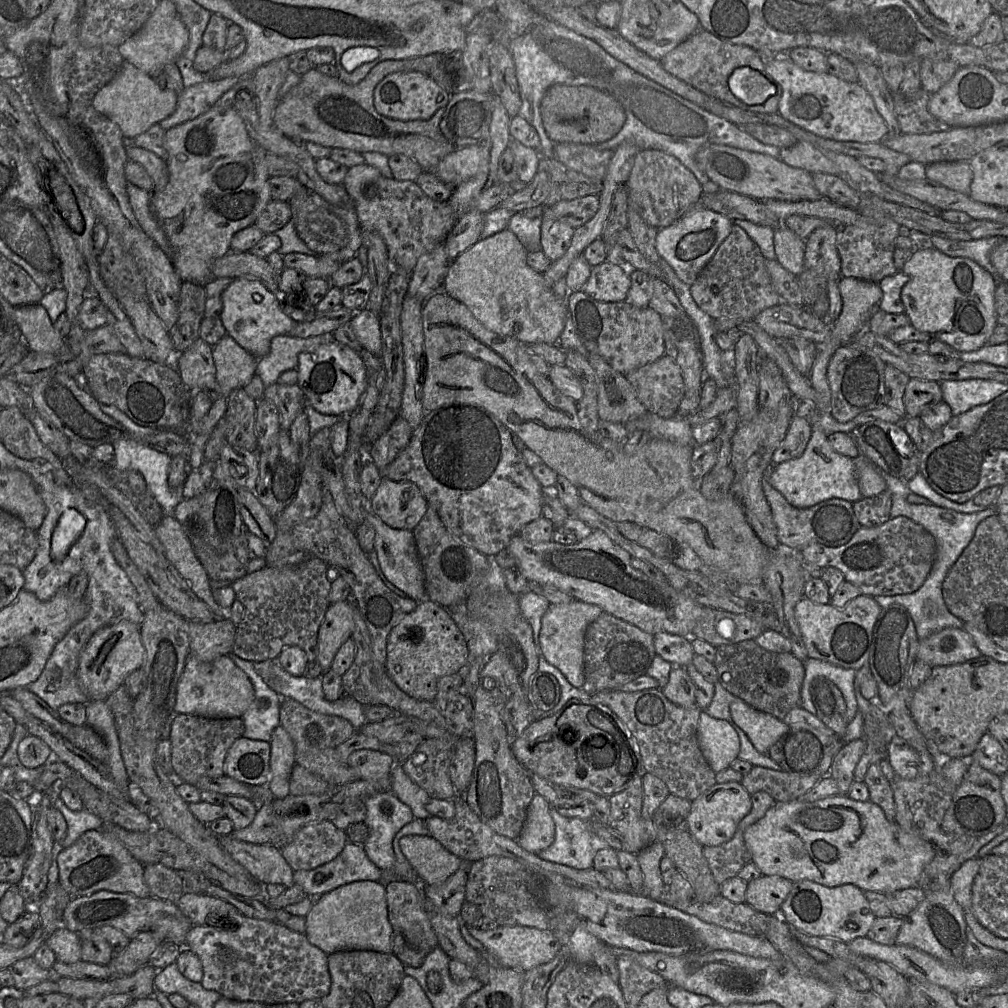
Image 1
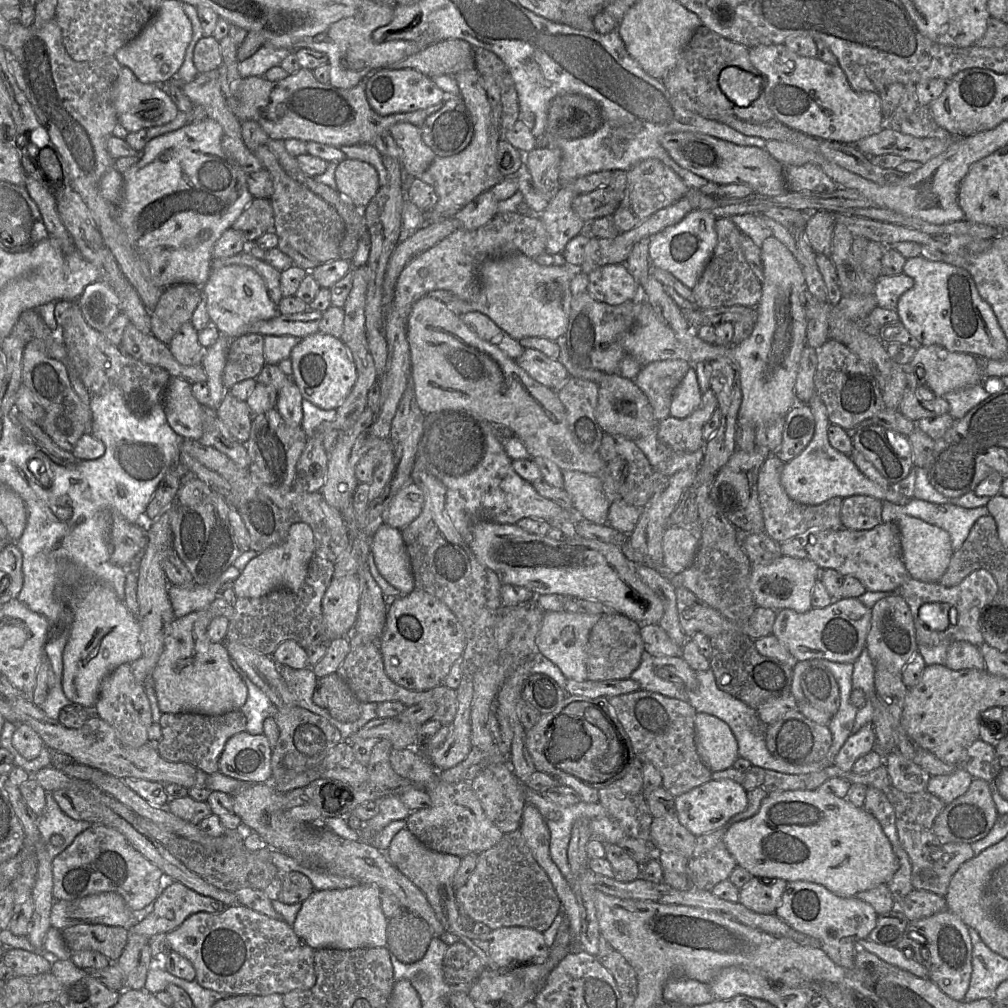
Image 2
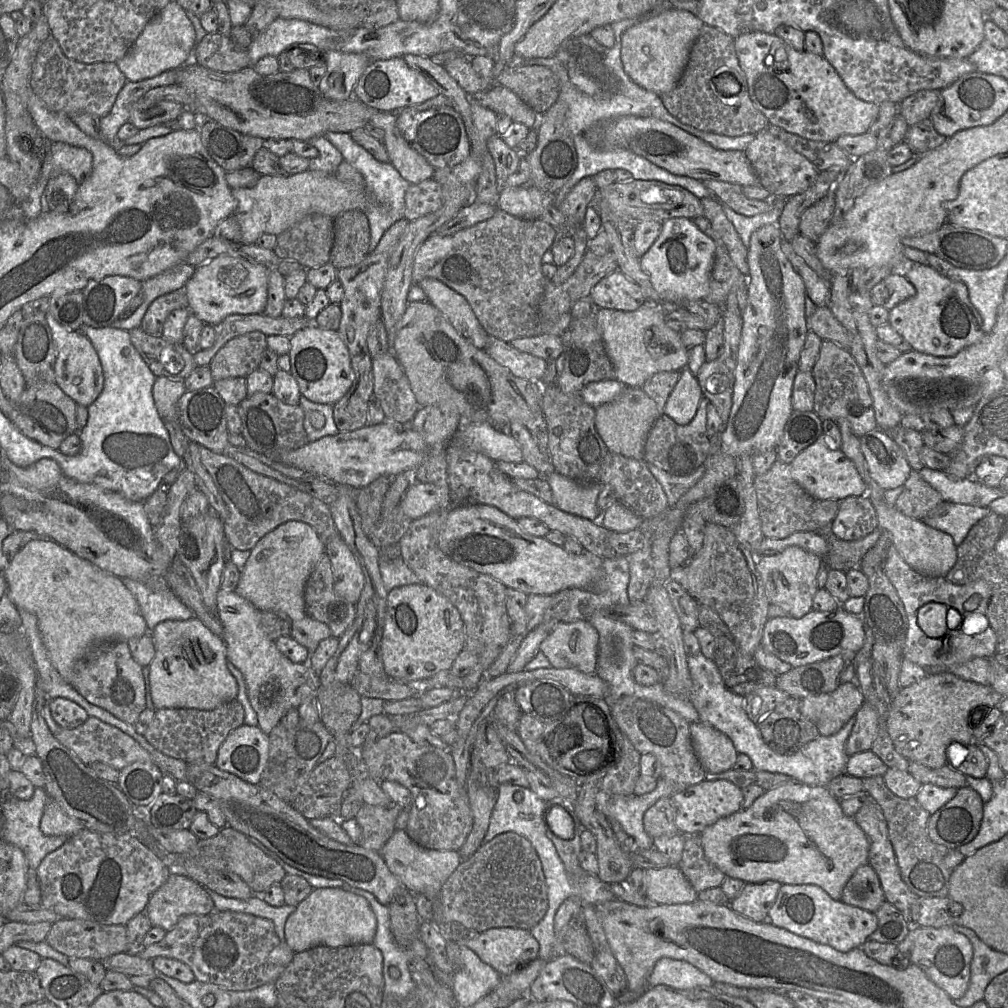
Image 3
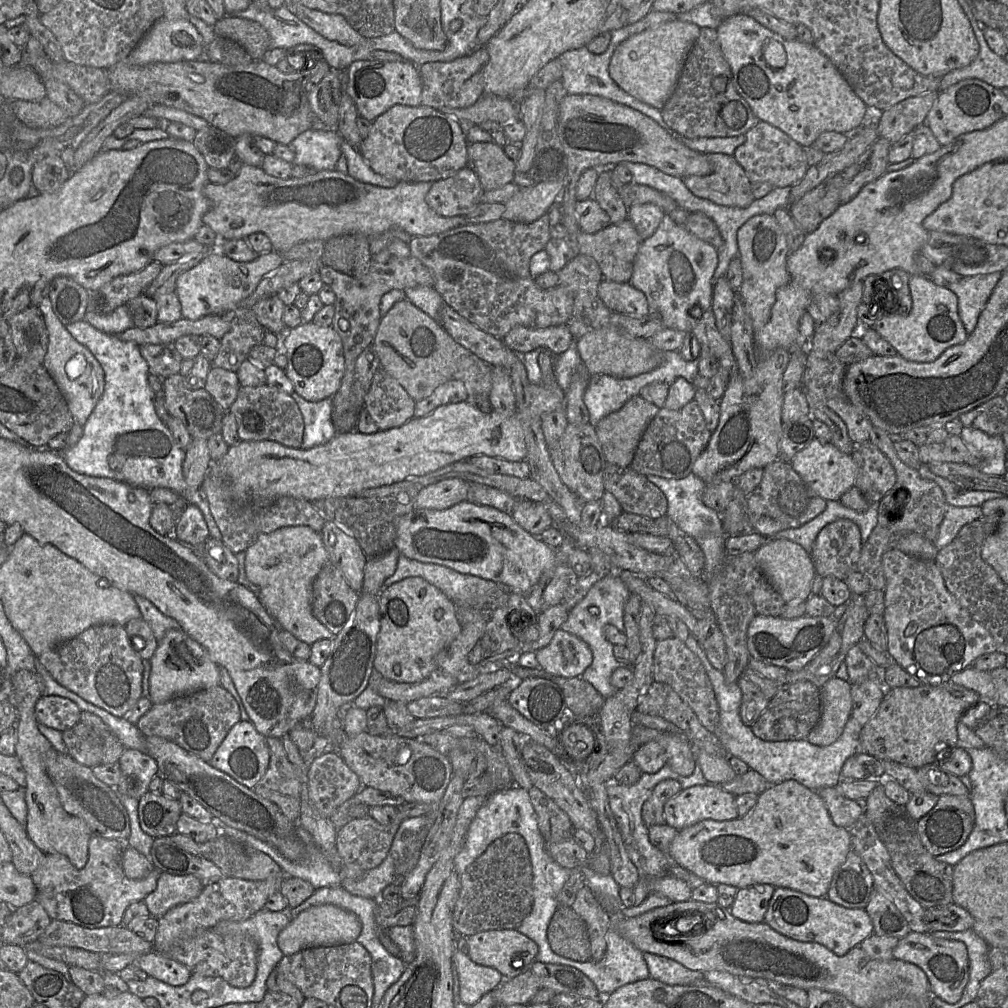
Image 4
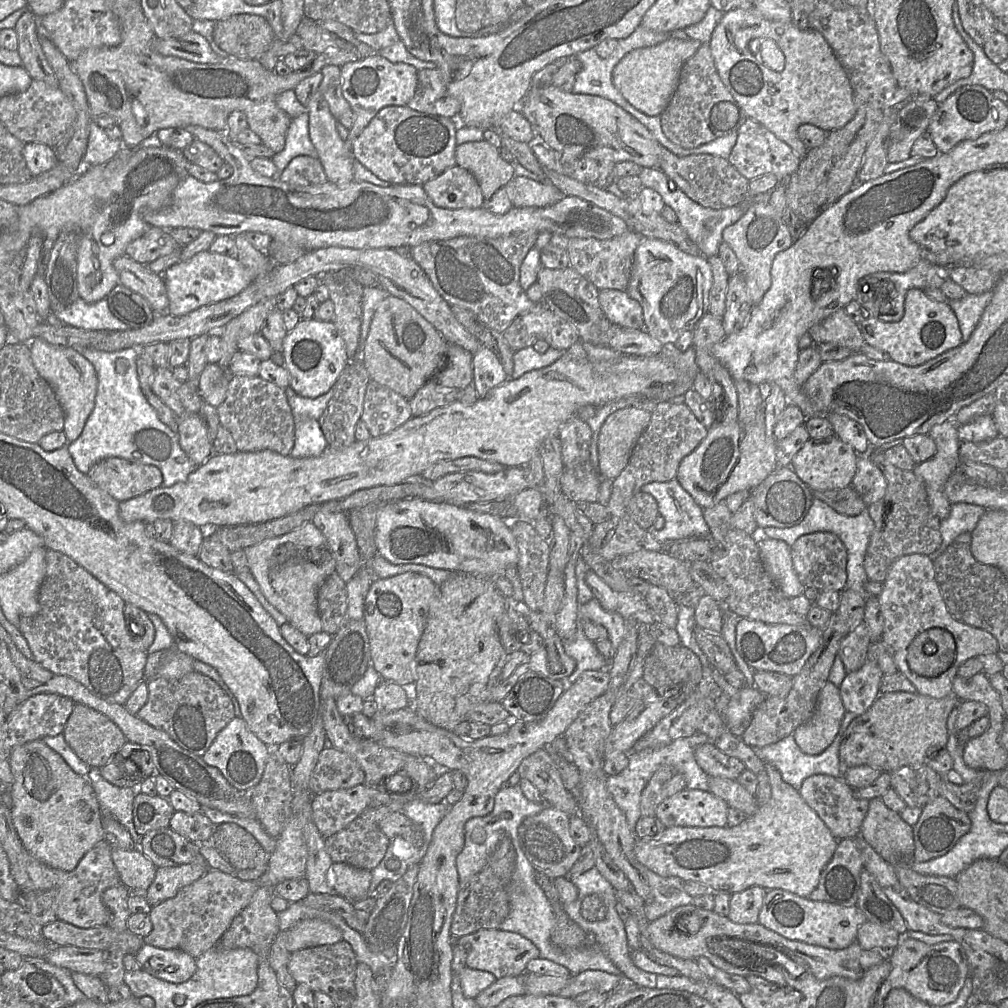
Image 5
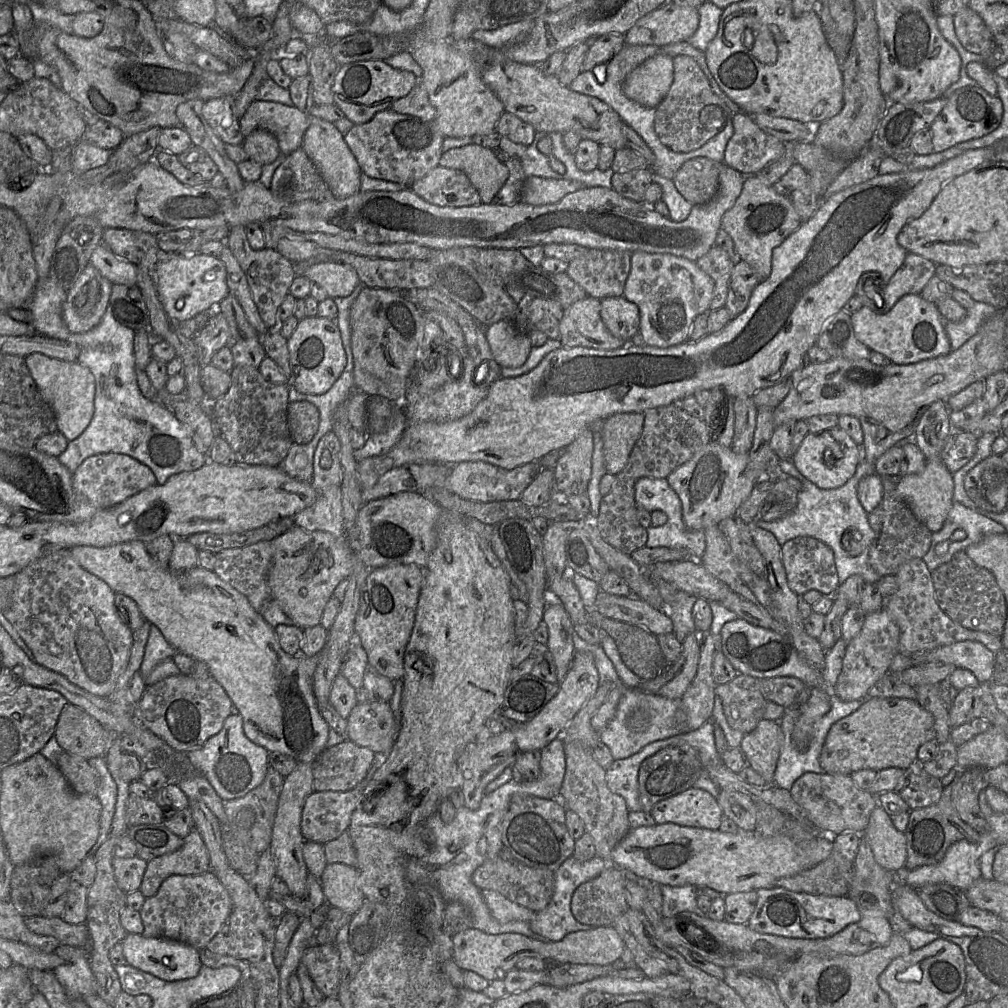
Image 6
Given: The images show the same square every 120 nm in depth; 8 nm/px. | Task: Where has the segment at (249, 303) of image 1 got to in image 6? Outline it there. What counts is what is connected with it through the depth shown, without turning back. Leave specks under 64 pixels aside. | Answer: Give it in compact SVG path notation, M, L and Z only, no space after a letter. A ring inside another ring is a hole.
M199 251L194 254L162 253L155 265L154 282L165 314L178 322L218 306L229 293L223 262L218 257Z

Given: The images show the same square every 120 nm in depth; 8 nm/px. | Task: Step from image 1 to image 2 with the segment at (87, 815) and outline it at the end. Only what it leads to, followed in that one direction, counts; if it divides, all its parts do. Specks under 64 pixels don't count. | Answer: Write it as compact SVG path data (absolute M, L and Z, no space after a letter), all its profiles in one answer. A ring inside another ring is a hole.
M48 792L46 793L45 811L37 817L37 822L41 838L51 858L62 853L80 833L93 826L88 821L74 820L66 815L52 794ZM53 835L59 835L62 838L60 845L51 843Z

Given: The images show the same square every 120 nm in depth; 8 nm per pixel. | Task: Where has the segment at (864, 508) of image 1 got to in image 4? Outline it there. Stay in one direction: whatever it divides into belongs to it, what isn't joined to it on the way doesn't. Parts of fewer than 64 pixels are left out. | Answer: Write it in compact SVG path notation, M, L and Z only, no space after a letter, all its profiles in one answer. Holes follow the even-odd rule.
M841 518L821 529L810 553L817 575L840 580L855 571L862 547L860 529L853 521Z

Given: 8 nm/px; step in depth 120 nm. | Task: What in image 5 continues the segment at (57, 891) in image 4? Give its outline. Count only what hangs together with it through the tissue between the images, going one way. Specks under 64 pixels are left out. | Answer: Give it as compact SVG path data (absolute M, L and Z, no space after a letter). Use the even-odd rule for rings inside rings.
M106 841L97 842L71 871L55 869L57 875L58 904L56 916L59 920L81 928L107 925L110 912L102 902L102 893L121 884L119 873L111 856L112 846Z

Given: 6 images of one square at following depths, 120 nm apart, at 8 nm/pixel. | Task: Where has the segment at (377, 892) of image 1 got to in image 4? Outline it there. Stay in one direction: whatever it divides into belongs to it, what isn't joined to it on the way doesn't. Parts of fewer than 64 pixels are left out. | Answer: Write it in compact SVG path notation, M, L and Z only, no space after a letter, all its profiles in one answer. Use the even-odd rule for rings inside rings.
M331 904L312 906L294 917L279 933L278 946L286 956L315 946L349 944L357 940L361 929L361 922L353 912Z

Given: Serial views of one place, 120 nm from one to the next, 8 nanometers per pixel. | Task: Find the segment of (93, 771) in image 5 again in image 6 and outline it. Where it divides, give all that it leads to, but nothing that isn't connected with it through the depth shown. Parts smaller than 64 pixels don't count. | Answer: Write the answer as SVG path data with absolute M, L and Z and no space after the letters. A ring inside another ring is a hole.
M98 756L90 758L87 761L100 776L100 785L97 791L97 796L102 805L100 834L98 836L97 842L87 854L94 855L98 848L107 839L111 829L112 820L116 809L117 785L107 767L104 757Z

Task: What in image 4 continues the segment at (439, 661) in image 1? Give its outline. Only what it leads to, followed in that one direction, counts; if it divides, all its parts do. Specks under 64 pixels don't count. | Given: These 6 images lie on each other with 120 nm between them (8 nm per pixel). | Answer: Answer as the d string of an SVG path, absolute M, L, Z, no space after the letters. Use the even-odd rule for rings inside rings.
M409 577L378 594L380 631L374 670L391 681L417 683L436 669L436 656L460 634L456 605L436 586L420 577Z

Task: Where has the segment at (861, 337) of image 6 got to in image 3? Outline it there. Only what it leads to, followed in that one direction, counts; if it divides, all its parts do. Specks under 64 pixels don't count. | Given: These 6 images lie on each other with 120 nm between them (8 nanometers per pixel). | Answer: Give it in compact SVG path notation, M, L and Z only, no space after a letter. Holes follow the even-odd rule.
M909 263L905 266L903 274L913 284L916 293L889 310L888 323L911 346L912 350L937 357L954 356L985 336L986 333L982 329L982 317L970 302L967 287L962 282L939 274L927 263Z

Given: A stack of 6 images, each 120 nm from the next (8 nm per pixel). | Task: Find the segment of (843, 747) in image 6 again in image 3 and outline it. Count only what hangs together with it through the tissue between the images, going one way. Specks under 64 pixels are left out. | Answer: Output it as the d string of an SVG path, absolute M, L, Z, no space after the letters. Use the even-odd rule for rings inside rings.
M949 672L928 674L920 681L901 688L892 697L887 730L895 750L909 762L931 768L948 765L948 747L959 743L964 748L974 743L973 725L983 707L998 706L1003 696L990 685L963 680Z

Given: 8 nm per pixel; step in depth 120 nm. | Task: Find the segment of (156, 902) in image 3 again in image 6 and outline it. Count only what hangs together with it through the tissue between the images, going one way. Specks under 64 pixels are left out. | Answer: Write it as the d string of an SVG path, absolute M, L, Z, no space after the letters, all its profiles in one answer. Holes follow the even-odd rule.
M194 828L176 851L156 857L147 863L140 890L146 898L154 896L162 882L171 875L197 875L210 869L206 844Z

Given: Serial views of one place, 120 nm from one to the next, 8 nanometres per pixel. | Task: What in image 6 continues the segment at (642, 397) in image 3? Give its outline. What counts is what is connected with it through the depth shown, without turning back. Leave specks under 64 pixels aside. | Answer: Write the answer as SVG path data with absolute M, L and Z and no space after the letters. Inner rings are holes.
M643 412L615 413L604 419L601 437L607 474L616 475L626 465L644 425Z

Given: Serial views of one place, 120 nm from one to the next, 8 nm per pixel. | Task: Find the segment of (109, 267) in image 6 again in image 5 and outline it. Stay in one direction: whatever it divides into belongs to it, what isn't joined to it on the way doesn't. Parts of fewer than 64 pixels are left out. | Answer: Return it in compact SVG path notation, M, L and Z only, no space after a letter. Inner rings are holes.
M123 255L113 261L119 281L143 296L155 313L166 313L169 305L166 286L161 275L153 273L146 264Z

